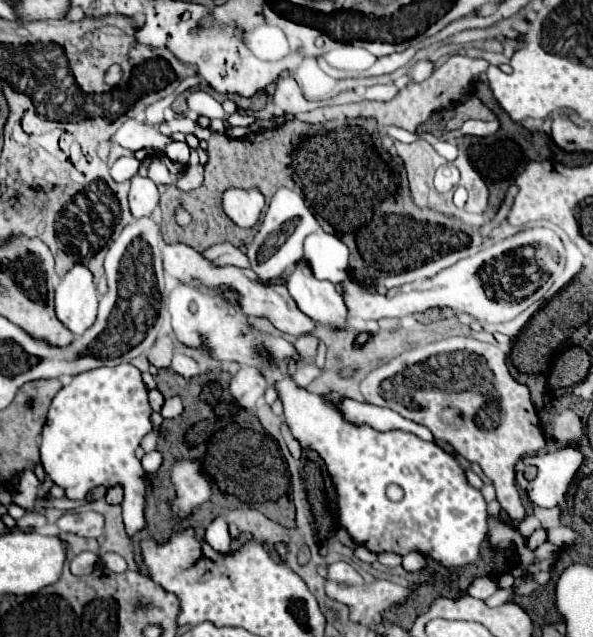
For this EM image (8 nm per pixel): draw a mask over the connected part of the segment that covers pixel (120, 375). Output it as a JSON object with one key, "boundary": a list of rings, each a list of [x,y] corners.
{"boundary":[[[121,363],[117,367],[97,367],[75,375],[73,381],[53,397],[47,423],[43,425],[41,433],[41,465],[45,467],[45,473],[51,477],[51,481],[65,489],[67,499],[85,499],[85,495],[97,485],[119,485],[123,489],[123,521],[129,537],[133,537],[137,531],[145,527],[145,471],[139,459],[135,457],[135,449],[139,447],[143,435],[147,435],[153,429],[149,415],[151,405],[147,399],[147,387],[141,381],[141,371],[131,363]]]}

